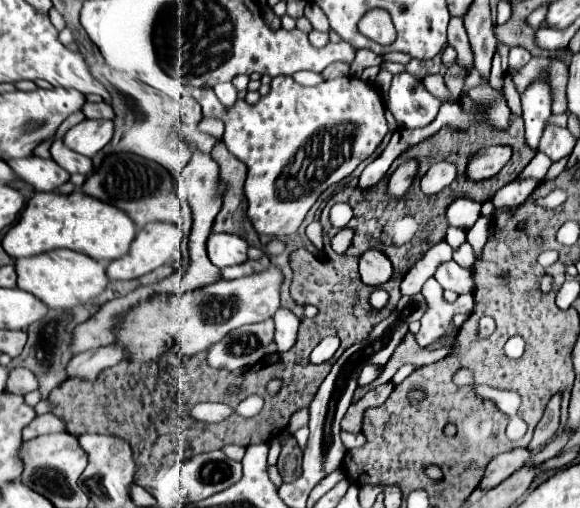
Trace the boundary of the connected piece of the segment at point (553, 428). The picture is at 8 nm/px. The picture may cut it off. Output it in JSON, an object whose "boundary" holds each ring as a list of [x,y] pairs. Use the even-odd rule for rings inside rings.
{"boundary":[[[559,393],[559,395],[553,395],[551,401],[547,403],[545,413],[543,413],[541,421],[539,421],[537,427],[535,427],[533,439],[531,439],[531,443],[527,445],[527,451],[535,453],[539,447],[543,447],[545,443],[549,443],[549,441],[555,437],[555,433],[557,433],[559,427],[561,427],[561,423],[559,423],[559,403],[561,403],[561,393]]]}

